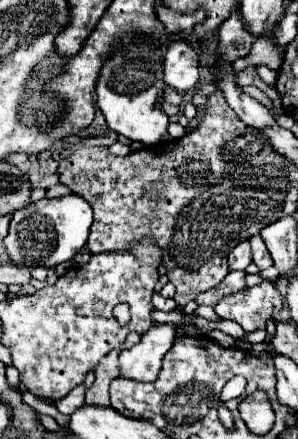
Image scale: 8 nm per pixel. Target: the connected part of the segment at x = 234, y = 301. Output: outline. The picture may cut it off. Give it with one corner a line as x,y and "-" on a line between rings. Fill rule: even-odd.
269,280
259,286
245,288
237,294
229,294
215,306
215,312
221,318
241,324
245,334
257,328
265,328
267,320
281,310
281,294

